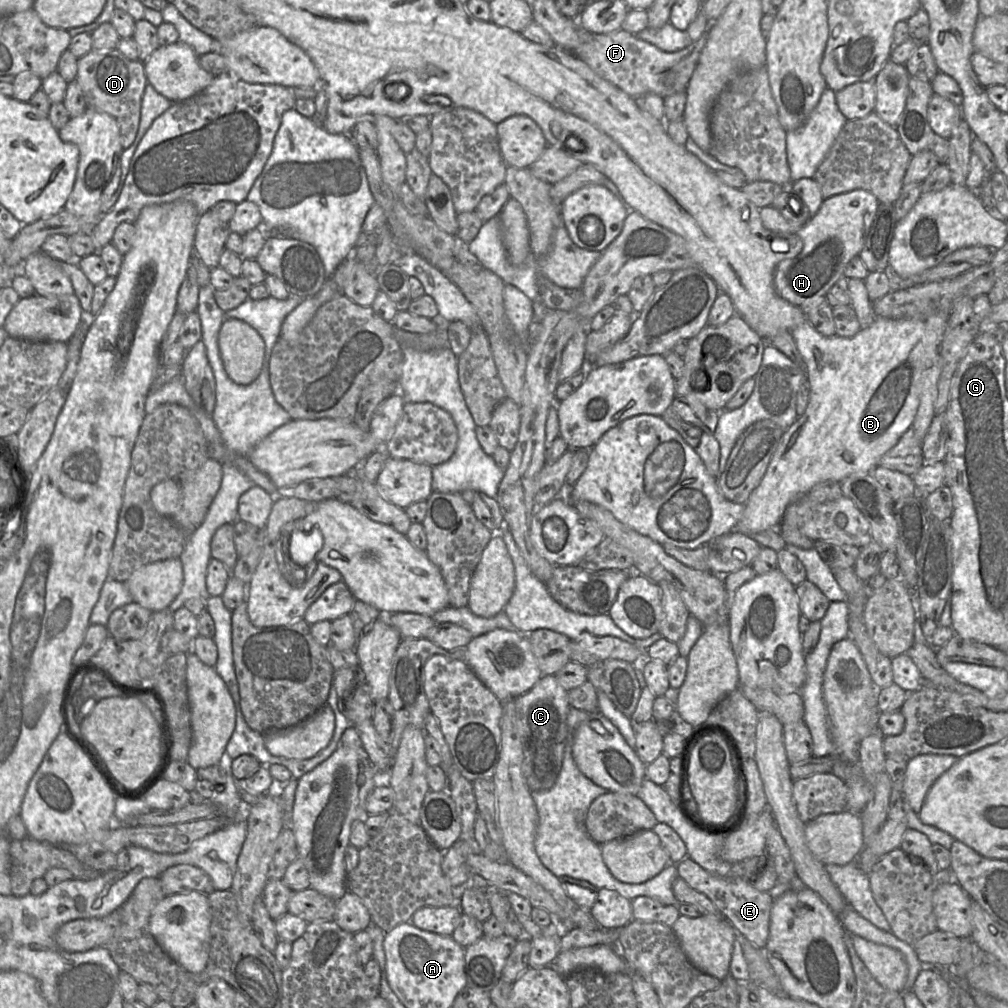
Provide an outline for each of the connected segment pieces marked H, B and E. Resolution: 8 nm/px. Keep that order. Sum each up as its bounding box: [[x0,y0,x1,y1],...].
[[759,189,879,314],[731,311,949,536],[676,857,774,948]]

